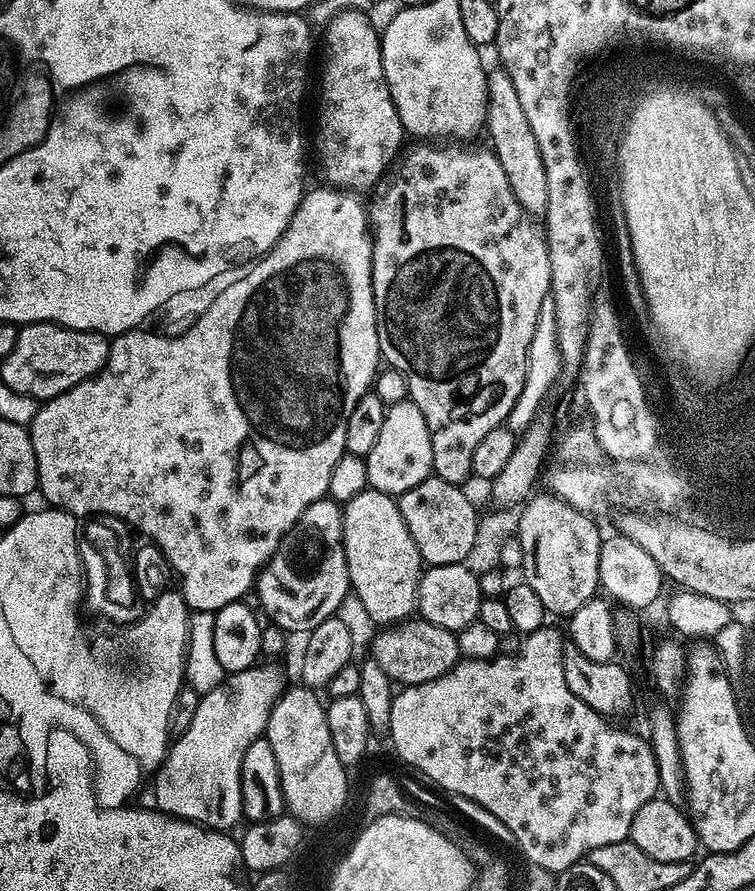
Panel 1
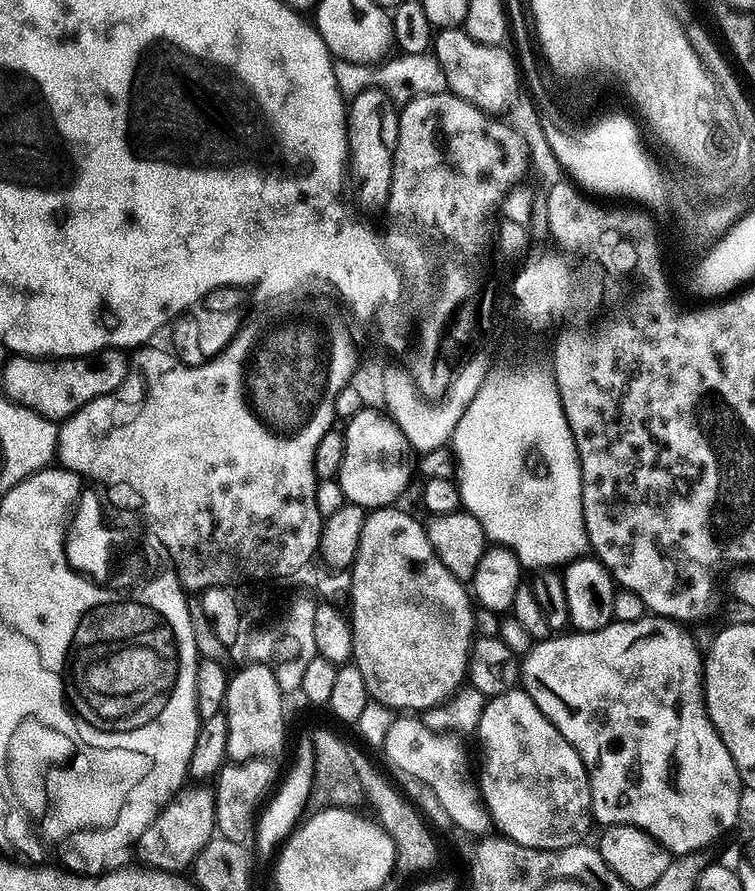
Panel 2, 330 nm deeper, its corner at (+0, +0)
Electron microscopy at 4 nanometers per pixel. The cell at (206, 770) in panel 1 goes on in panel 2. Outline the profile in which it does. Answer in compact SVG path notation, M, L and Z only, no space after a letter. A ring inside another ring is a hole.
M208 786L200 790L179 793L154 818L149 828L144 829L134 845L134 852L143 867L158 873L180 874L195 860L201 850L213 839L216 832L216 797ZM164 852L168 860L164 860ZM184 868L184 869L183 869Z

